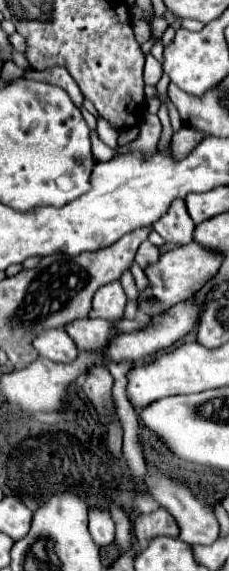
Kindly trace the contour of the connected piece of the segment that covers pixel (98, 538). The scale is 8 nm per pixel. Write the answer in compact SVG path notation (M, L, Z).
M91 510L89 512L89 532L97 546L107 546L113 542L115 524L105 510Z

